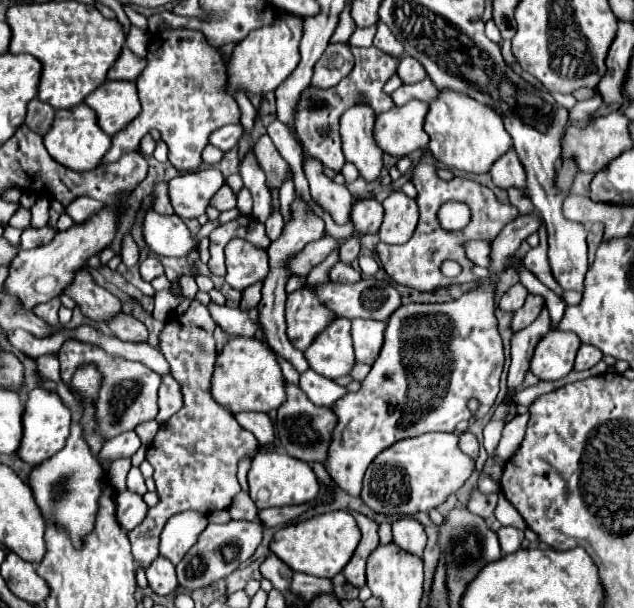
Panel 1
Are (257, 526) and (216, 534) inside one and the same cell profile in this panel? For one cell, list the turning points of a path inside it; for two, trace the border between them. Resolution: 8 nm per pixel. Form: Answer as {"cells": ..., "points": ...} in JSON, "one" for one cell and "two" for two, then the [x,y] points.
{"cells":"one","points":[[252,526]]}

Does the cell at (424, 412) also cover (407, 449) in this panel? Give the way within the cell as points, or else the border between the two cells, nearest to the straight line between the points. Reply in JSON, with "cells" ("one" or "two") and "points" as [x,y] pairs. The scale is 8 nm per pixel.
{"cells":"two","points":[[359,498],[367,467],[385,449],[391,448],[391,445],[396,445],[403,439],[420,437],[425,433],[453,432]]}

